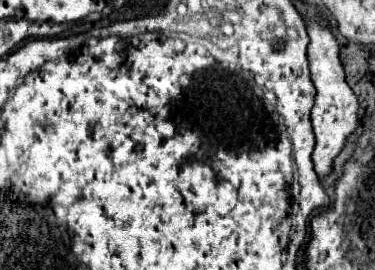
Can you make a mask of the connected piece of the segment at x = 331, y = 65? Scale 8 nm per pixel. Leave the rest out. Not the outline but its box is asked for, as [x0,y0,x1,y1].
[308,19,358,175]

